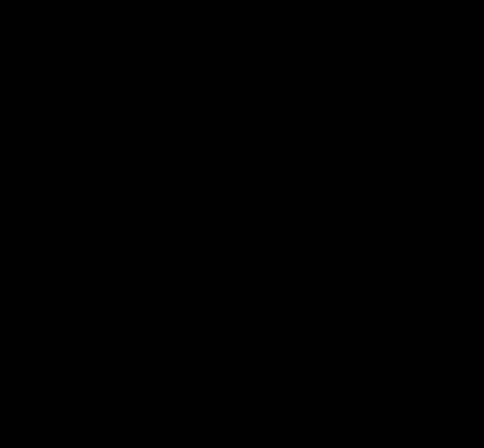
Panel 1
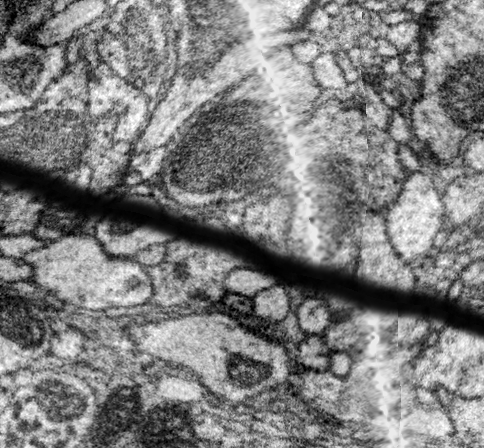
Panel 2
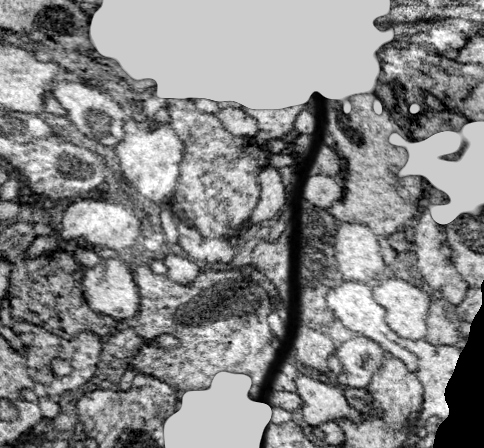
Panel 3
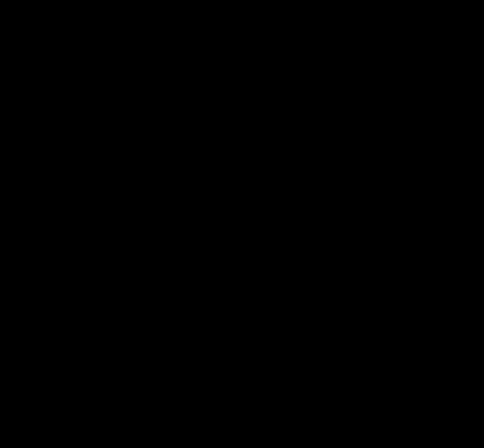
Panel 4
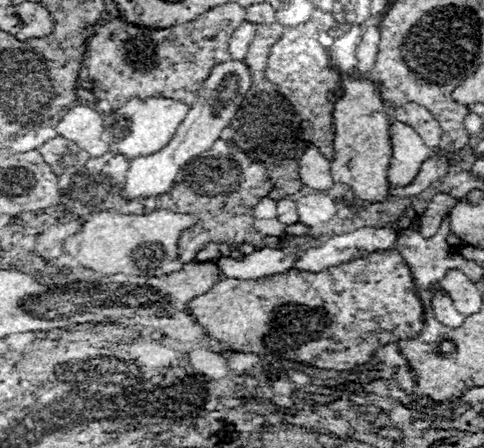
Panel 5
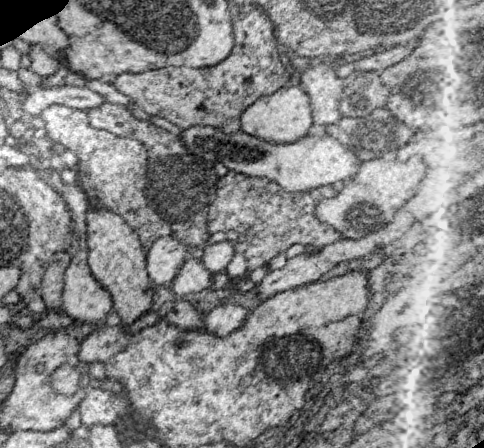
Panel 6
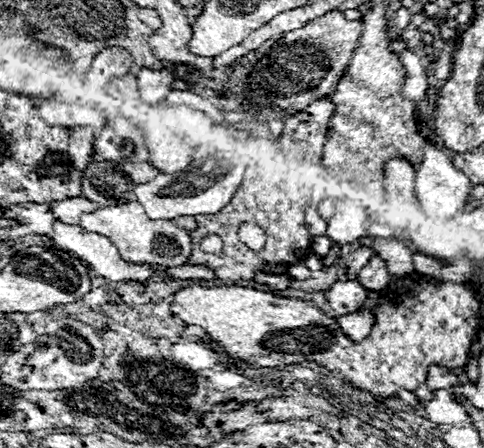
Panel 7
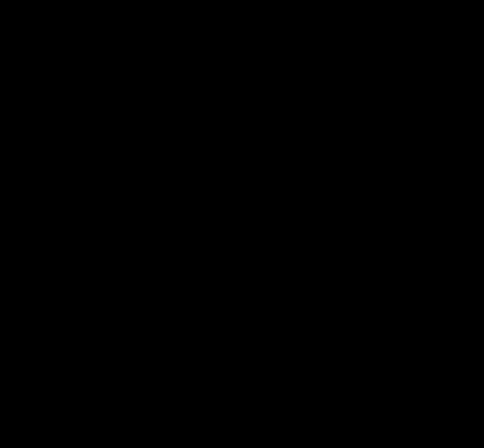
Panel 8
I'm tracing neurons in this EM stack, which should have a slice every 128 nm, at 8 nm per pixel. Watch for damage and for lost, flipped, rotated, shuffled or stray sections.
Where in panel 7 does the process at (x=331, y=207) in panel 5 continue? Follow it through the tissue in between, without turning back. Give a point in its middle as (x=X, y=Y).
(x=349, y=224)

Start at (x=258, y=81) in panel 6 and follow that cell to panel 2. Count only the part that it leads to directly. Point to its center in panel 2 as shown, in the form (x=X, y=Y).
(x=104, y=94)

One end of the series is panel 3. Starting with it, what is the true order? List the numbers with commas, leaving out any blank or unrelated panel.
3, 2, 7, 6, 5

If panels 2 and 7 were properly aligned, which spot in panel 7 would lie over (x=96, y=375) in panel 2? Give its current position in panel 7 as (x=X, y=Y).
(x=116, y=326)

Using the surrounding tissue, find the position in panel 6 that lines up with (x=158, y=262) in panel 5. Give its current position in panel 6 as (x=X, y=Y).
(x=348, y=231)

